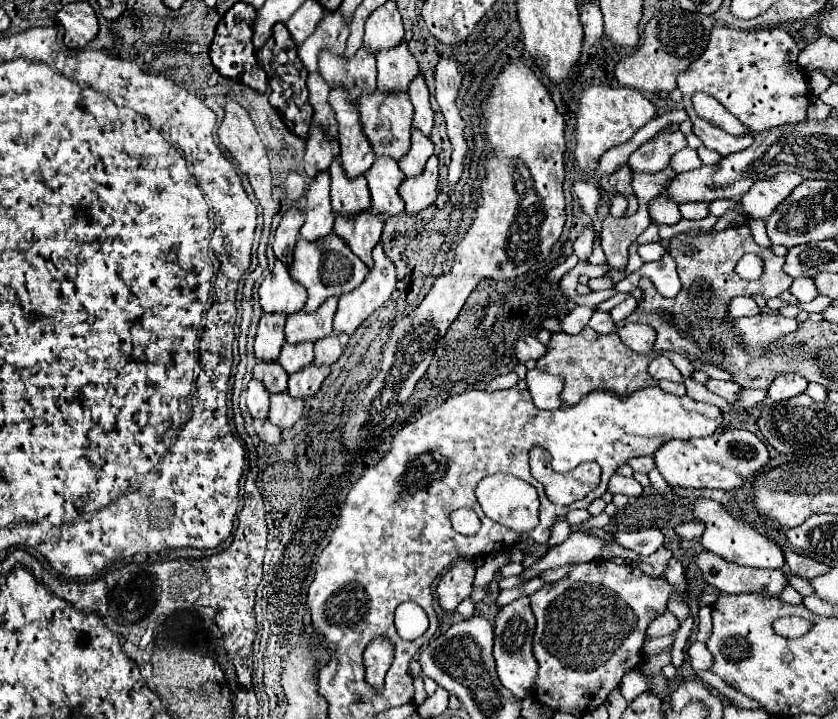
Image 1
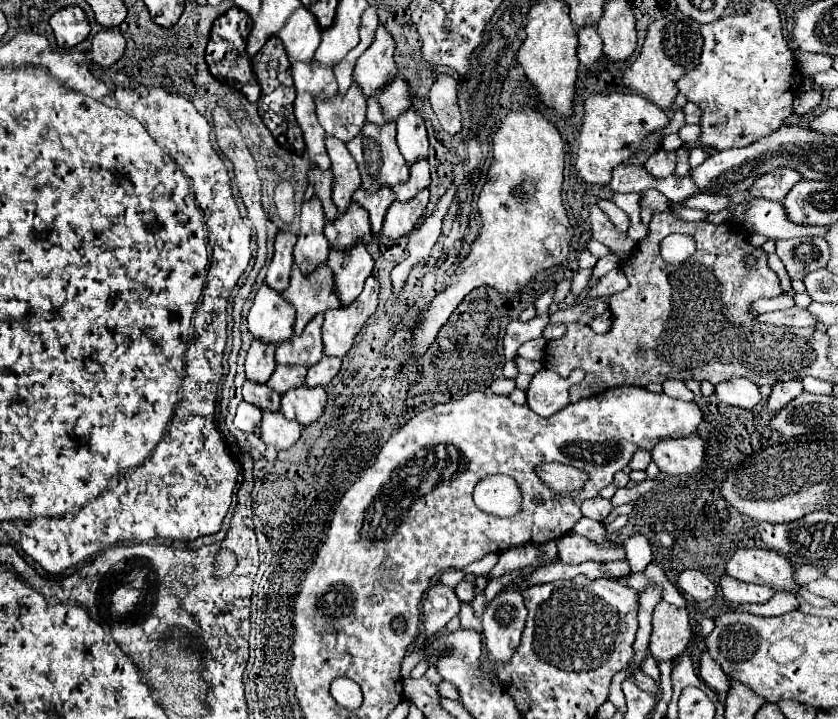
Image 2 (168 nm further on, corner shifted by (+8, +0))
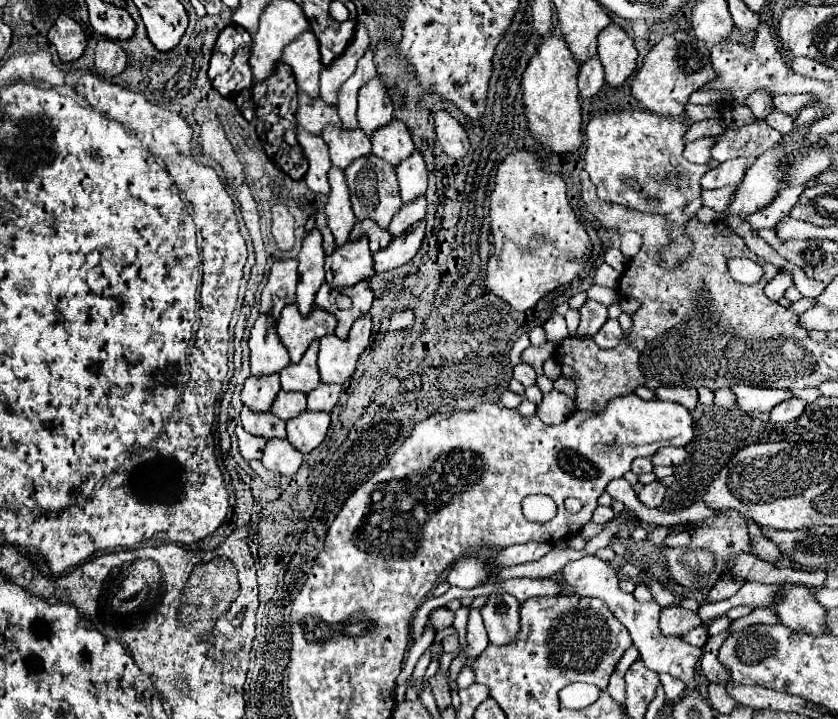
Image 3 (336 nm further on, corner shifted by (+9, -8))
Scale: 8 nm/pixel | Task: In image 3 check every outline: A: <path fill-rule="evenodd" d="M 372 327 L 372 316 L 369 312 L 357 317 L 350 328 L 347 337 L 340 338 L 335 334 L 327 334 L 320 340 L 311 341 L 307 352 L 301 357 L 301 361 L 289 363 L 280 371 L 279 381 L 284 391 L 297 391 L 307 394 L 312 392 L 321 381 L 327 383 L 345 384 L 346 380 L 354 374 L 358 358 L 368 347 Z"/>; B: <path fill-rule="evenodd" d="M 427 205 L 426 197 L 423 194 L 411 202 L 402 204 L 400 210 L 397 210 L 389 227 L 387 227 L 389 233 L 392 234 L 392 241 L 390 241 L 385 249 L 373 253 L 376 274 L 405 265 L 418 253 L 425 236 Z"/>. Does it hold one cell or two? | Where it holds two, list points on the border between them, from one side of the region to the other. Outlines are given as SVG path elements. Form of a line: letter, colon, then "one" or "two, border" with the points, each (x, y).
A: two, border (319, 340), (316, 364), (321, 380)
B: two, border (424, 219), (422, 218), (415, 222), (402, 234), (393, 237)

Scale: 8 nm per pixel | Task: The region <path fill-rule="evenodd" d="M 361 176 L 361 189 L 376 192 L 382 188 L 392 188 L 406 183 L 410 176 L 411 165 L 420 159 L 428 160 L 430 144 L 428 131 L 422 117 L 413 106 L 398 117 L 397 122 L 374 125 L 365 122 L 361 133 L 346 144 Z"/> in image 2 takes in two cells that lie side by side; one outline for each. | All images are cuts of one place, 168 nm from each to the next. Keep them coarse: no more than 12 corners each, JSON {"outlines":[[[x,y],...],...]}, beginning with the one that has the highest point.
{"outlines":[[[413,106],[398,117],[396,139],[411,168],[428,160],[430,144]],[[365,122],[347,142],[361,189],[406,183],[396,122]]]}

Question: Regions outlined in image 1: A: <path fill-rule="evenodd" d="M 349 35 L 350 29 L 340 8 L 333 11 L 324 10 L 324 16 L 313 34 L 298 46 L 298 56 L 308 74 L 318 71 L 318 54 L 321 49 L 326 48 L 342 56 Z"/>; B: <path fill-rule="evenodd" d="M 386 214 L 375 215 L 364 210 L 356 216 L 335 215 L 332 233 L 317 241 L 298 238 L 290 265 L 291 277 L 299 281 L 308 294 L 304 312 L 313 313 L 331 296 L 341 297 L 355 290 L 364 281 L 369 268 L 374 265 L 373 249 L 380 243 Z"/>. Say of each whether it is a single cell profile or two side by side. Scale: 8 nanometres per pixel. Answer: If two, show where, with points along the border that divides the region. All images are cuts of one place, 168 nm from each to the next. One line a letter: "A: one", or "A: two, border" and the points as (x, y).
A: one
B: two, border (332, 233), (335, 232), (368, 268)

